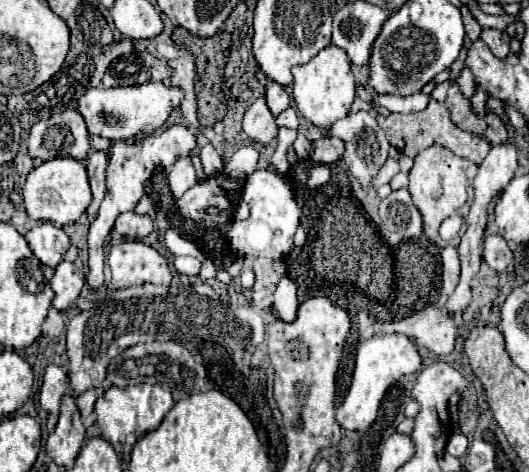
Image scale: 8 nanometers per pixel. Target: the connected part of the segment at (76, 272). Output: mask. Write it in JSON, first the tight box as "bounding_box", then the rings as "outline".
{"bounding_box":[49,260,85,310],"outline":[[[63,260],[55,268],[55,274],[49,284],[55,292],[53,306],[57,310],[69,310],[81,294],[81,288],[85,284],[85,274],[73,262]]]}

